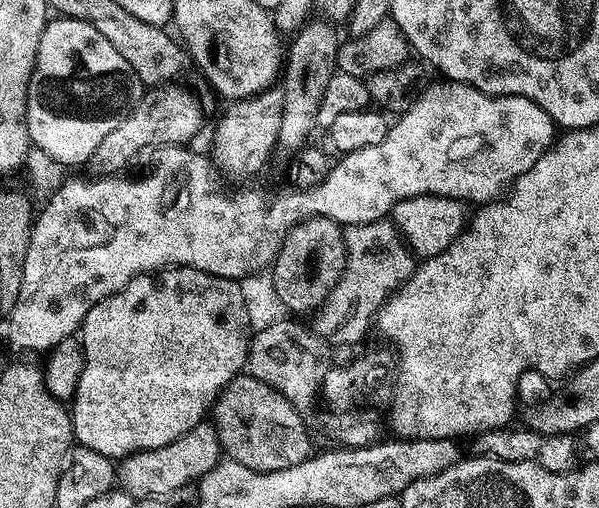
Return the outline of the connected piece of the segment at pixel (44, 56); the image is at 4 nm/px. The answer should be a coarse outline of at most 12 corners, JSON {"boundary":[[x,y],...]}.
{"boundary":[[47,20],[30,144],[85,166],[142,80],[96,27]]}

